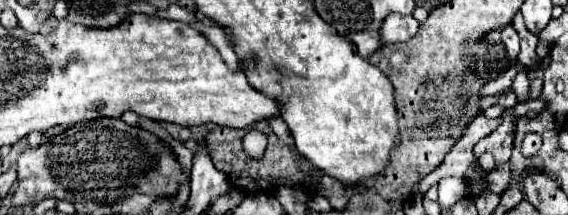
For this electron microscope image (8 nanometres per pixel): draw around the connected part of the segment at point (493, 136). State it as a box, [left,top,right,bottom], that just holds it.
[475,114,515,168]

